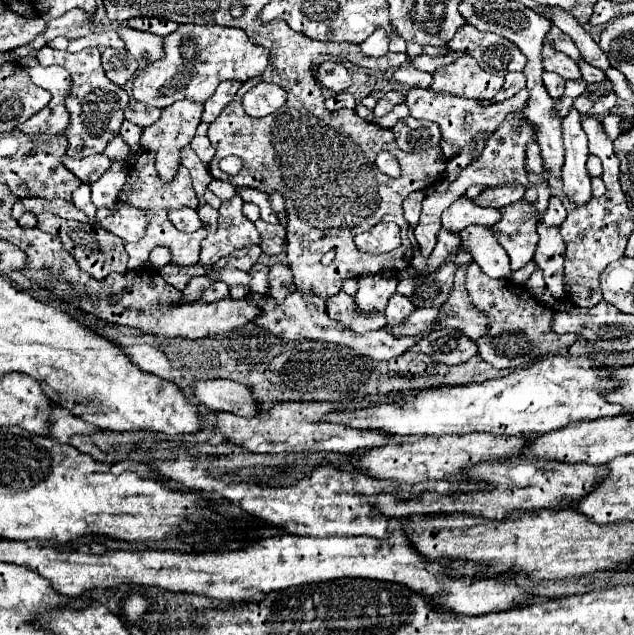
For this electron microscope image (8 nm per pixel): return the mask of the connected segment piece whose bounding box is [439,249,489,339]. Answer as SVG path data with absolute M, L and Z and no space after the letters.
M461 251L457 255L457 265L459 265L459 271L455 273L455 285L453 285L453 291L447 299L447 303L441 307L441 317L439 317L439 327L453 327L453 329L461 329L467 337L471 339L479 339L487 333L487 327L489 327L489 321L485 317L485 313L481 313L467 289L465 289L465 271L467 271L467 265L471 263L471 255L469 251Z

